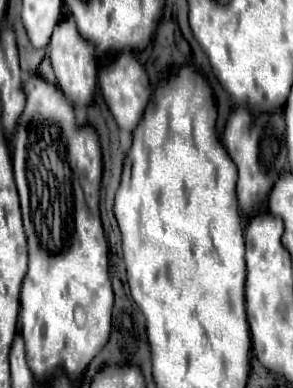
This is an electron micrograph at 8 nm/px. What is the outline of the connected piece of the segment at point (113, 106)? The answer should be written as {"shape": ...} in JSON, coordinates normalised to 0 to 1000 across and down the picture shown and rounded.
{"shape":[[[413,137],[345,178],[338,219],[345,219],[352,250],[372,271],[372,286],[386,291],[406,332],[447,343],[468,327],[468,317],[488,296],[488,281],[495,281],[495,271],[509,265],[509,250],[515,250],[515,214],[509,214],[495,178],[468,162],[468,152],[447,137]]]}

